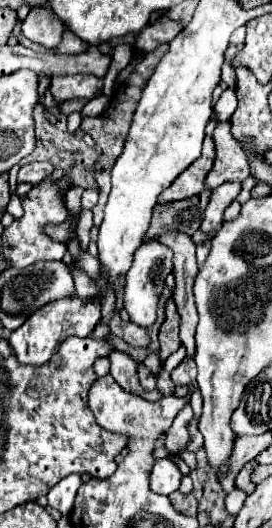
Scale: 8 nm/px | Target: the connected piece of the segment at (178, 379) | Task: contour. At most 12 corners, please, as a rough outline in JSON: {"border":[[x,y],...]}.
{"border":[[192,357],[172,371],[174,385],[188,385],[196,377]]}

